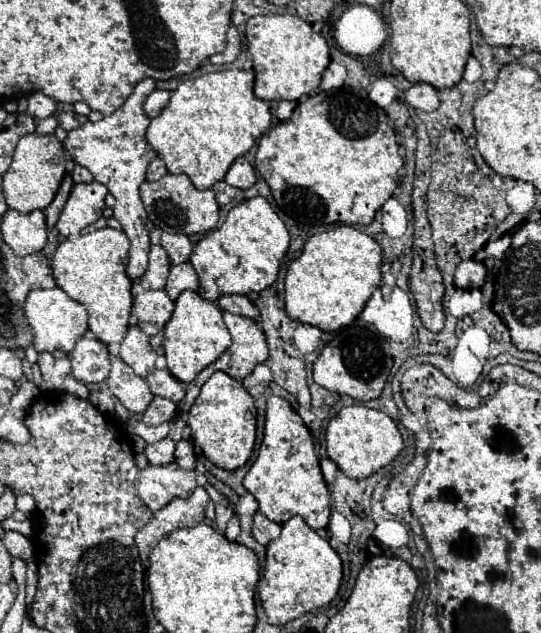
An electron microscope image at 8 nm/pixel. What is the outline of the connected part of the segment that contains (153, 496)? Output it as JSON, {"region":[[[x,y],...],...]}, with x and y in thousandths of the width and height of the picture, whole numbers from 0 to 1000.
{"region":[[[325,730],[303,736],[274,736],[259,742],[251,758],[251,777],[262,793],[285,809],[307,799],[314,787],[344,787],[362,771],[362,746],[336,742]]]}

